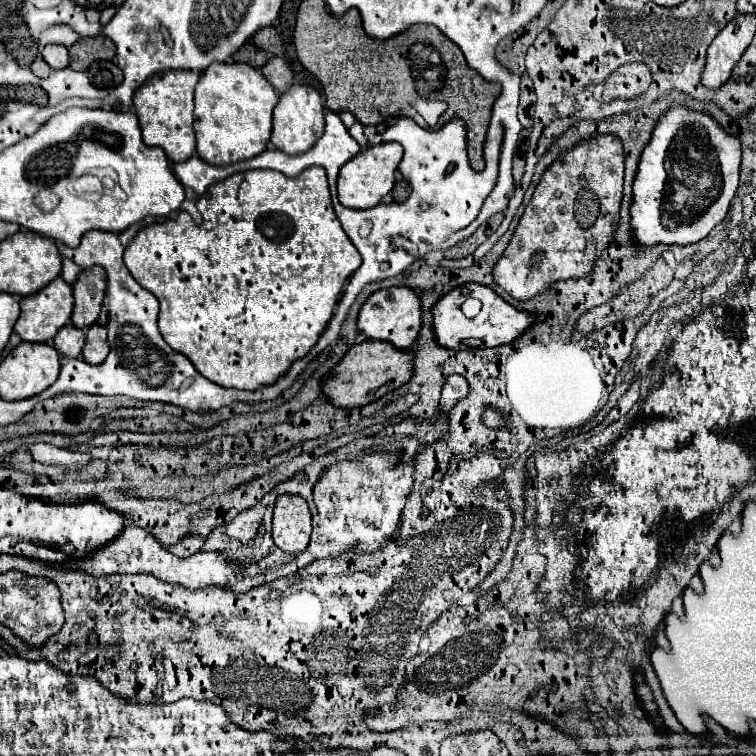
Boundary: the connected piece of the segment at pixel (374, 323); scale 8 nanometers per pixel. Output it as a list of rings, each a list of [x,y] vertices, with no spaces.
[[[399,285],[375,291],[361,307],[357,327],[359,333],[367,335],[369,339],[381,339],[393,343],[399,349],[409,349],[411,345],[415,345],[415,339],[419,339],[419,327],[421,327],[421,299],[417,289]]]

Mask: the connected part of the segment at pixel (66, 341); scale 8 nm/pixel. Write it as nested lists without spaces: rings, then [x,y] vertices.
[[[67,323],[55,335],[53,345],[63,357],[81,357],[81,351],[83,351],[83,345],[85,345],[85,333],[81,329],[77,329],[75,325]]]

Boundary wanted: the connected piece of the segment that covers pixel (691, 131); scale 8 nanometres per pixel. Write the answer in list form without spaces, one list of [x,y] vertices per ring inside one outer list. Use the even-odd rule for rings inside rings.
[[[687,105],[669,107],[657,121],[647,147],[639,159],[637,175],[633,181],[633,205],[631,205],[631,233],[639,247],[653,245],[691,245],[709,235],[709,231],[721,223],[729,211],[731,199],[739,183],[741,143],[739,137],[729,135],[709,113],[689,109]]]

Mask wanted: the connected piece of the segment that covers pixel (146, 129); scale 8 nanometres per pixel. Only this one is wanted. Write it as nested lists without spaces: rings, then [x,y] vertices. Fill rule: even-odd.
[[[163,71],[149,77],[135,93],[133,105],[143,131],[143,143],[151,147],[161,147],[171,163],[181,163],[189,159],[195,151],[195,131],[193,131],[193,89],[199,75],[191,71]]]

